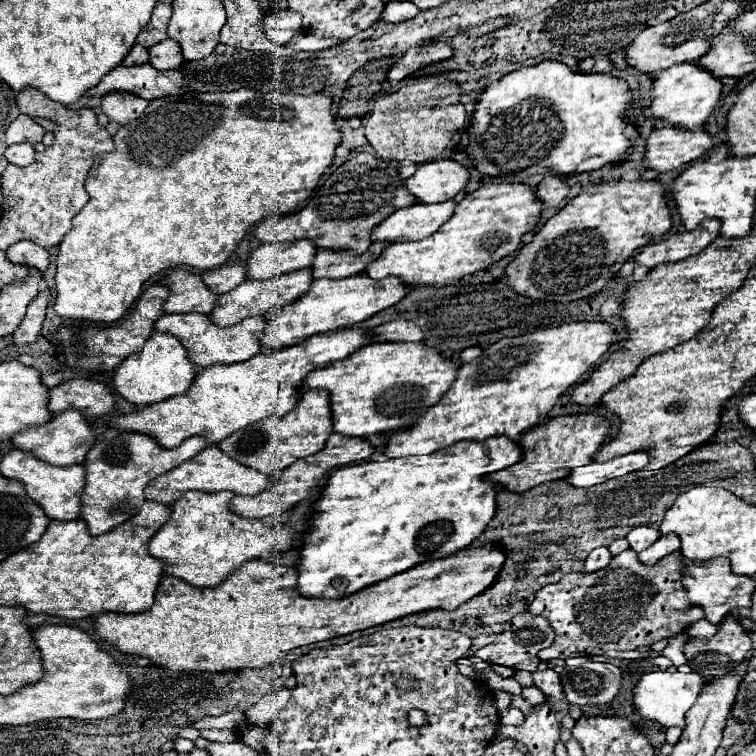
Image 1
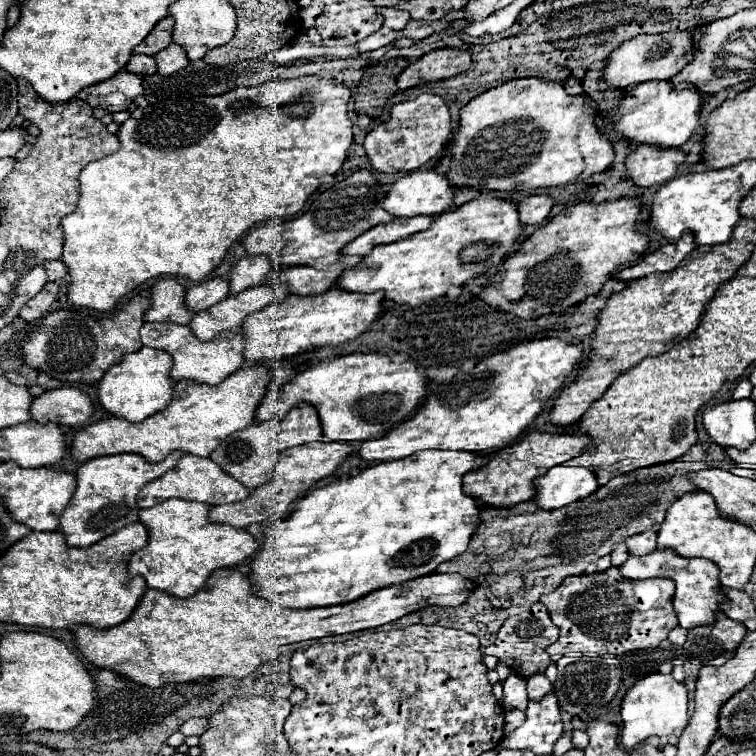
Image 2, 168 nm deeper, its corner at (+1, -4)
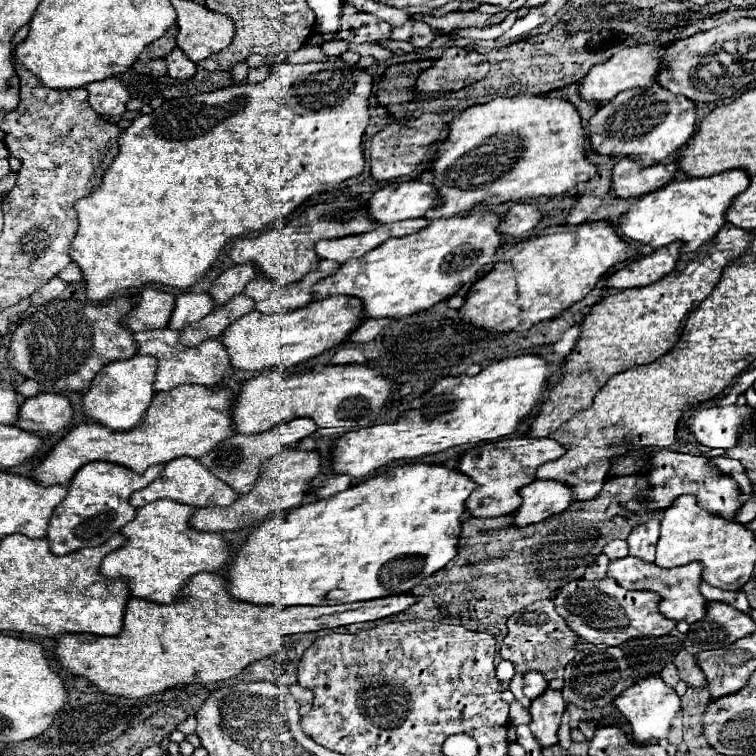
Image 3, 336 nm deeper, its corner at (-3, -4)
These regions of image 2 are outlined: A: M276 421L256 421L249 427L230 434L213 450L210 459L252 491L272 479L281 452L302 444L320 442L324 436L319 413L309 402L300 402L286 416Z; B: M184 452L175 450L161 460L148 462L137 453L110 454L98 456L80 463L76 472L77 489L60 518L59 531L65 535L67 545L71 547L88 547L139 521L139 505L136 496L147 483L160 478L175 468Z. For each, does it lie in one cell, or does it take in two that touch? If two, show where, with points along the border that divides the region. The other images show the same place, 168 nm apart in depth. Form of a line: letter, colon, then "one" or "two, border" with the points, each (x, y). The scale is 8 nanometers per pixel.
A: one
B: one

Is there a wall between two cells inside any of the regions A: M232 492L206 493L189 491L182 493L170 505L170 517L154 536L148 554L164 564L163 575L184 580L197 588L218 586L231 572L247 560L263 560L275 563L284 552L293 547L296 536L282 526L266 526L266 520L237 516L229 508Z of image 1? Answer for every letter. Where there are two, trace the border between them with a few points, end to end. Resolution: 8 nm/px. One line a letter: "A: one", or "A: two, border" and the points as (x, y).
A: one

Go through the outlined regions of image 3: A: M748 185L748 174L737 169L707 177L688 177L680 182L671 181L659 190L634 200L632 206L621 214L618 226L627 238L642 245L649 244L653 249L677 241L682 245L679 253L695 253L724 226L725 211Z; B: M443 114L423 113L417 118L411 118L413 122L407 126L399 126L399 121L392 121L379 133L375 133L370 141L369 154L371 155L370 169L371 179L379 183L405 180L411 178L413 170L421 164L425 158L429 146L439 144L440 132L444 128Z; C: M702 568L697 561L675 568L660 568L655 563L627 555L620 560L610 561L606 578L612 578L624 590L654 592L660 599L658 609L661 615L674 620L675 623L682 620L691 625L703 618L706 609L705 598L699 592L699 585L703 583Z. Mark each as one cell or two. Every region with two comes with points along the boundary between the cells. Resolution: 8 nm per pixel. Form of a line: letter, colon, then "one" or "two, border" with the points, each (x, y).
A: one
B: one
C: one

